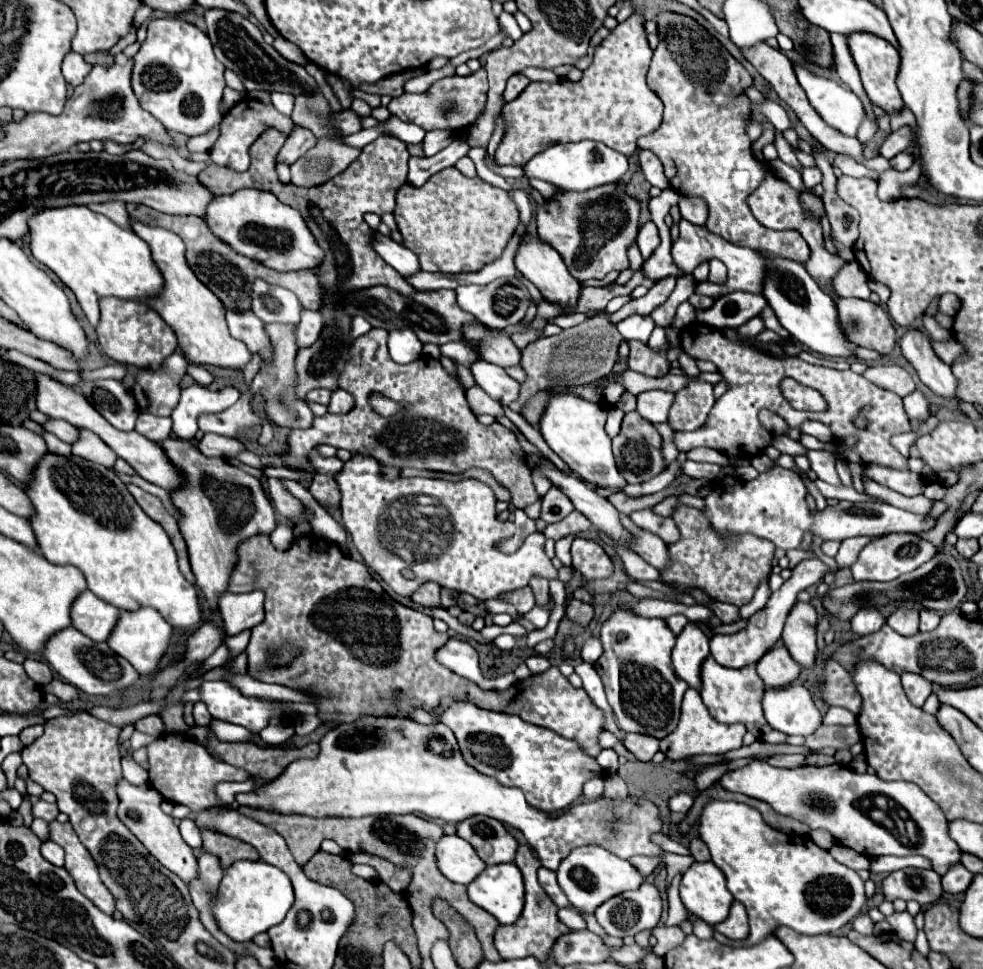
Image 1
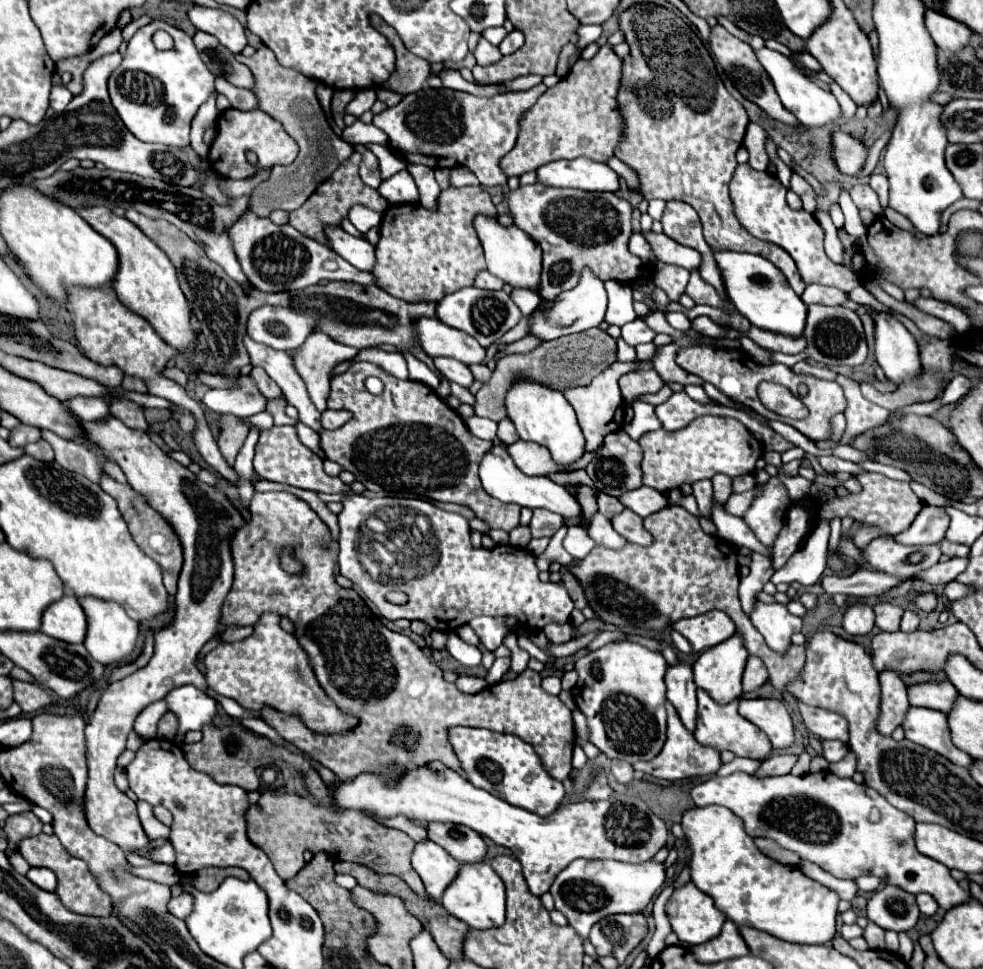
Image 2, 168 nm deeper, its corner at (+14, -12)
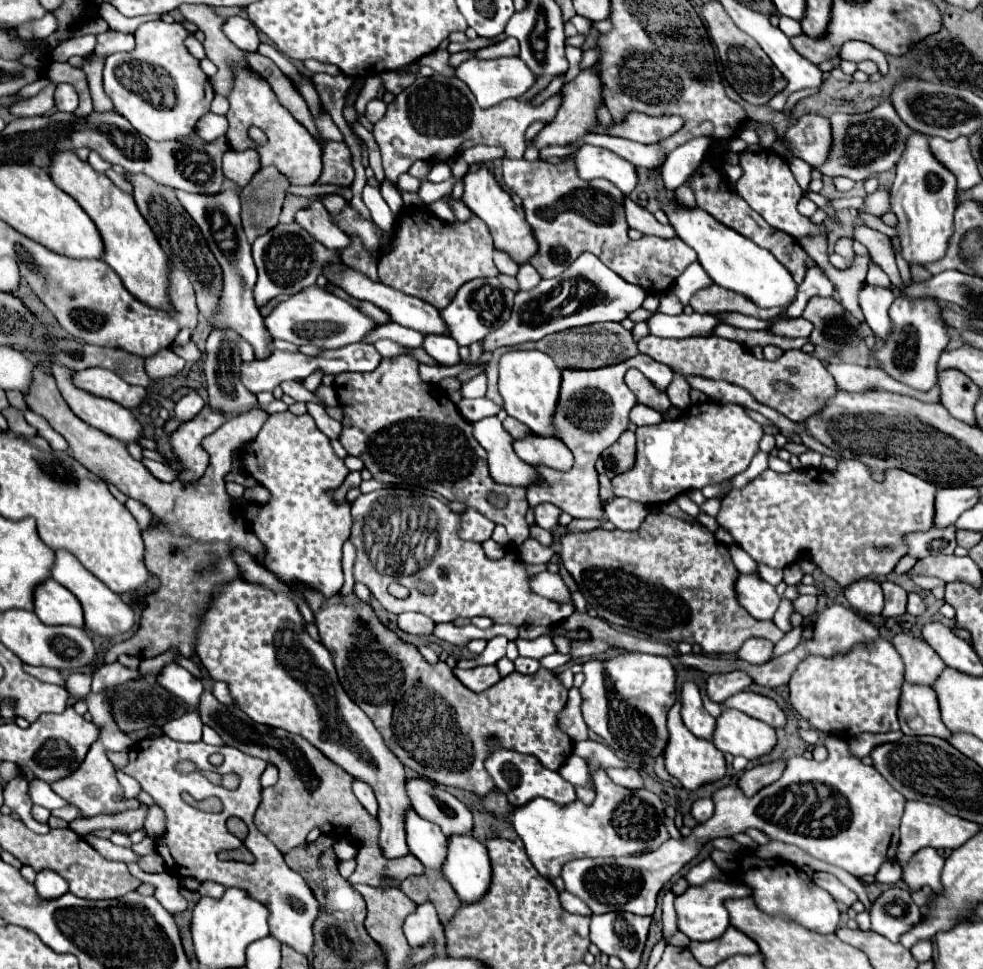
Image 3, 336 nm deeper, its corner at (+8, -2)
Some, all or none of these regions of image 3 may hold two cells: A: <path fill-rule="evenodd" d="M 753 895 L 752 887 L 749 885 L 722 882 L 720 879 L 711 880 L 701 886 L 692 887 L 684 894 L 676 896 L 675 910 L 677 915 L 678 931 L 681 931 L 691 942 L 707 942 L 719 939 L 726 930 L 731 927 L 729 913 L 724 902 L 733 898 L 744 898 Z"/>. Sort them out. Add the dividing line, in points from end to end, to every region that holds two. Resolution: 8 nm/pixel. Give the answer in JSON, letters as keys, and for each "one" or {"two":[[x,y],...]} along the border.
{"A":"one"}

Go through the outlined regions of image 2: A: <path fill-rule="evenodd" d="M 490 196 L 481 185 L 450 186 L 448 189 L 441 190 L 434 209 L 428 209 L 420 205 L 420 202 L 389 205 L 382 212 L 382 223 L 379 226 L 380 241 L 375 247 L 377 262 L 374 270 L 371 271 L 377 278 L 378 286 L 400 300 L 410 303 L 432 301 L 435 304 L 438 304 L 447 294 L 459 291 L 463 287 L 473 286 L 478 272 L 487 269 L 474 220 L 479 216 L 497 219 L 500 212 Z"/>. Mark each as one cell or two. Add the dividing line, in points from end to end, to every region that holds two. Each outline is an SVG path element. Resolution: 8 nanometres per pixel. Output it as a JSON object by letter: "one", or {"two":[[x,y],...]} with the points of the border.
{"A":"one"}

